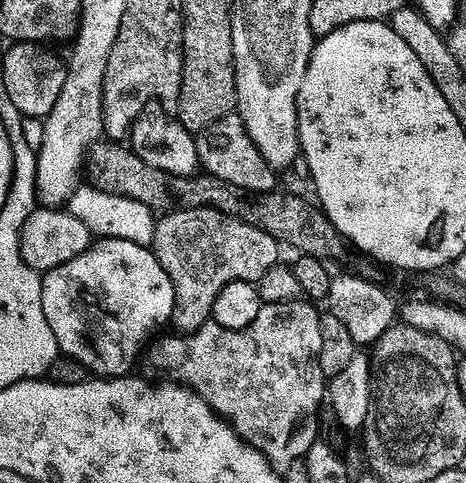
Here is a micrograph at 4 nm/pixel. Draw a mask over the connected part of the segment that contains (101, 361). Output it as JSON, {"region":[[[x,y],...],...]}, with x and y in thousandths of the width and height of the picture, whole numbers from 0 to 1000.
{"region":[[[223,493],[182,526],[92,569],[92,638],[137,737],[146,735],[174,758],[189,760],[197,778],[262,785],[288,770],[281,766],[296,743],[300,749],[326,696],[367,669],[376,646],[376,592],[324,511],[305,511],[285,499]]]}

